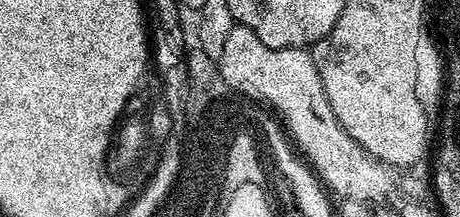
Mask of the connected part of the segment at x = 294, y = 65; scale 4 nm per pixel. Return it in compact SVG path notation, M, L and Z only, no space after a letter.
M235 24L224 40L217 63L232 89L238 88L242 92L264 96L287 114L286 120L290 122L291 129L325 177L322 184L327 190L336 189L338 193L346 193L346 197L378 197L378 193L386 189L382 162L364 151L364 147L360 147L360 143L356 143L348 131L340 127L324 93L324 83L320 83L314 58L306 49L273 53L273 49L266 49L264 43L260 43L256 31Z

